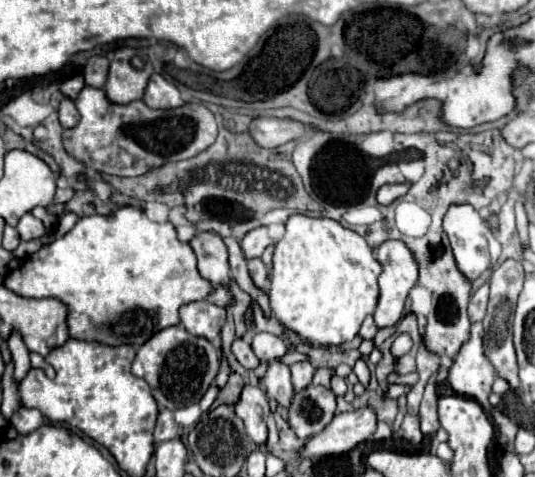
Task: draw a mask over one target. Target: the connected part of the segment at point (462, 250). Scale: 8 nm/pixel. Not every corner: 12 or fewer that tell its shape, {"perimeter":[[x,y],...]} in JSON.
{"perimeter":[[451,205],[443,231],[469,281],[497,263],[501,245],[471,205]]}

